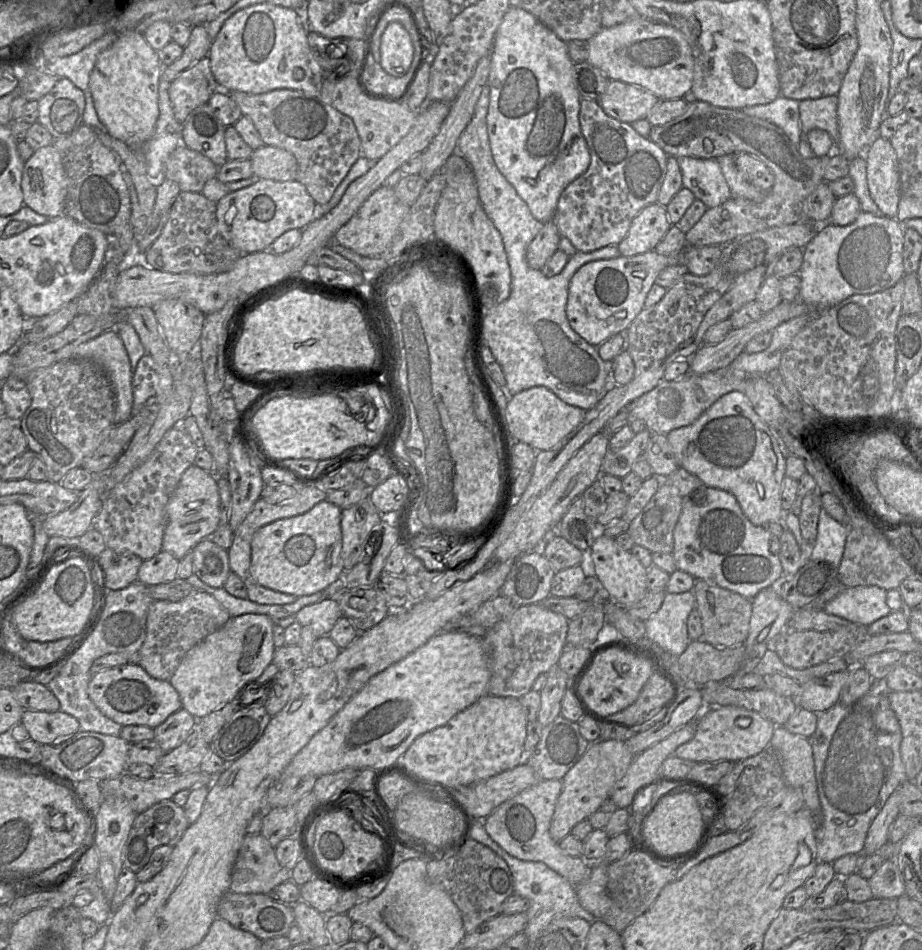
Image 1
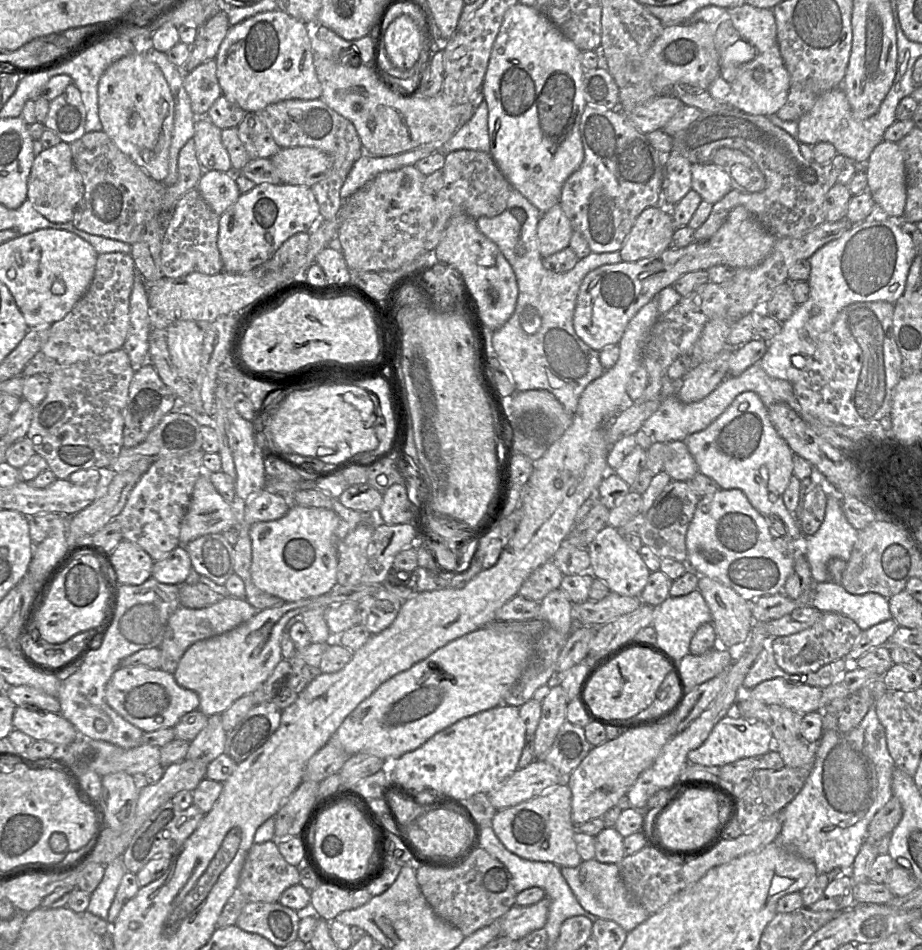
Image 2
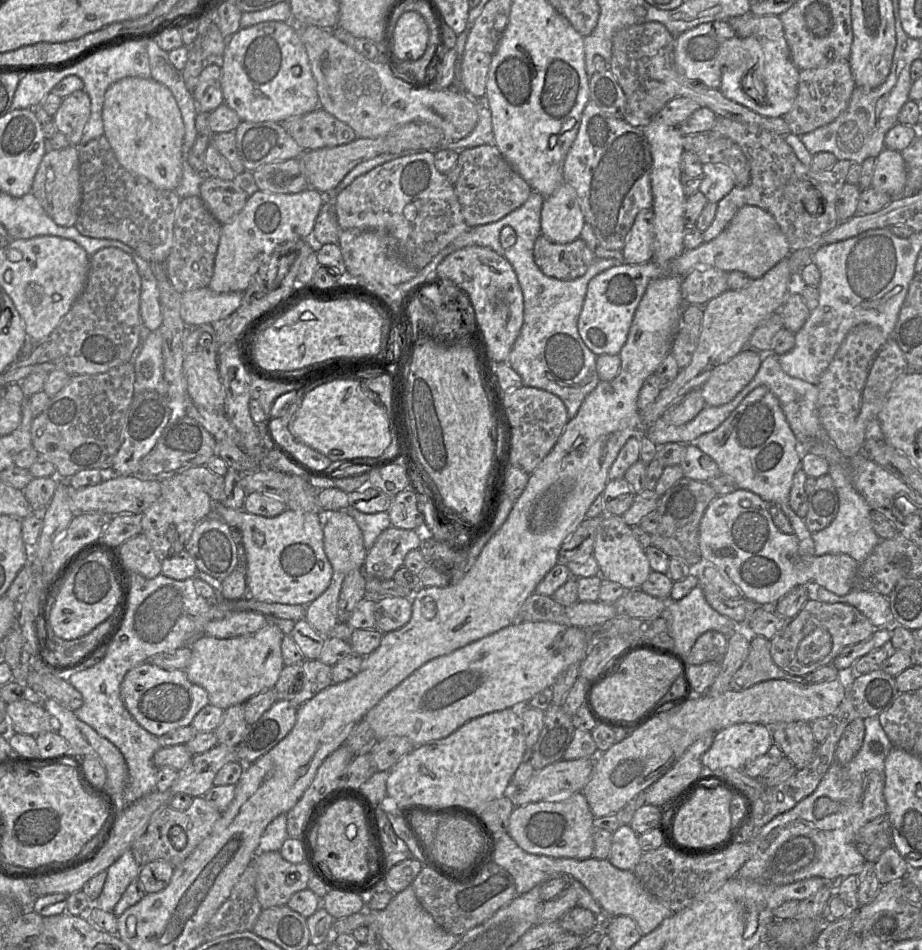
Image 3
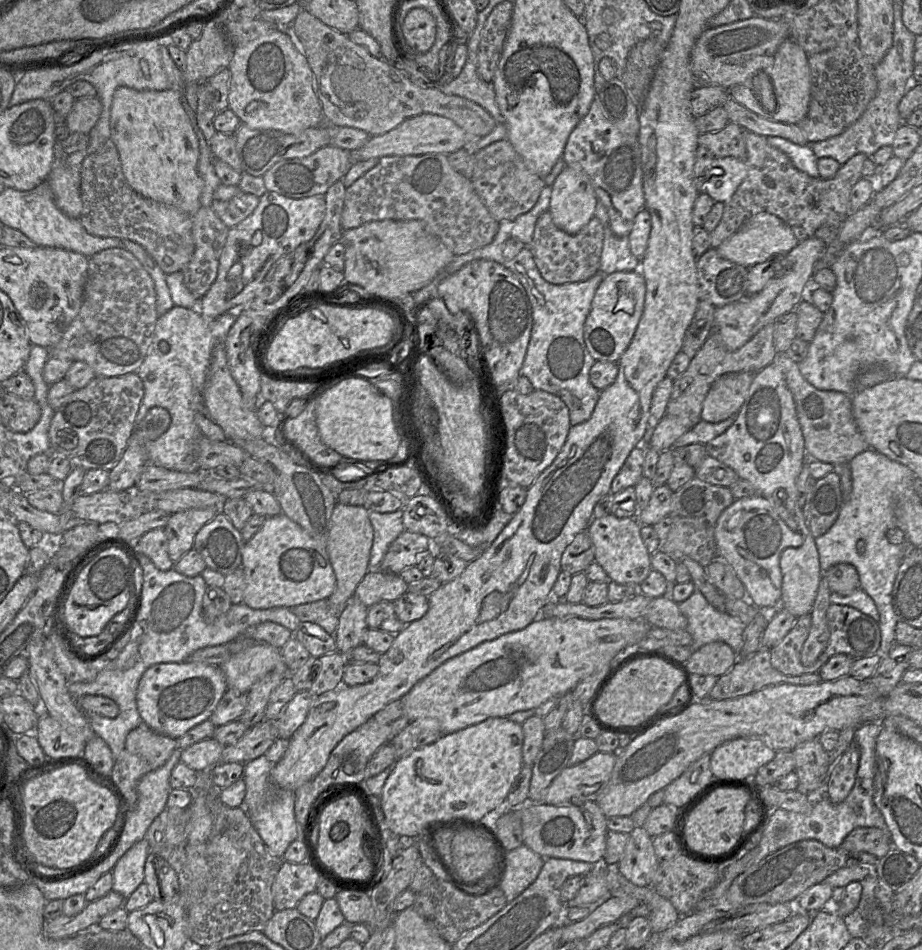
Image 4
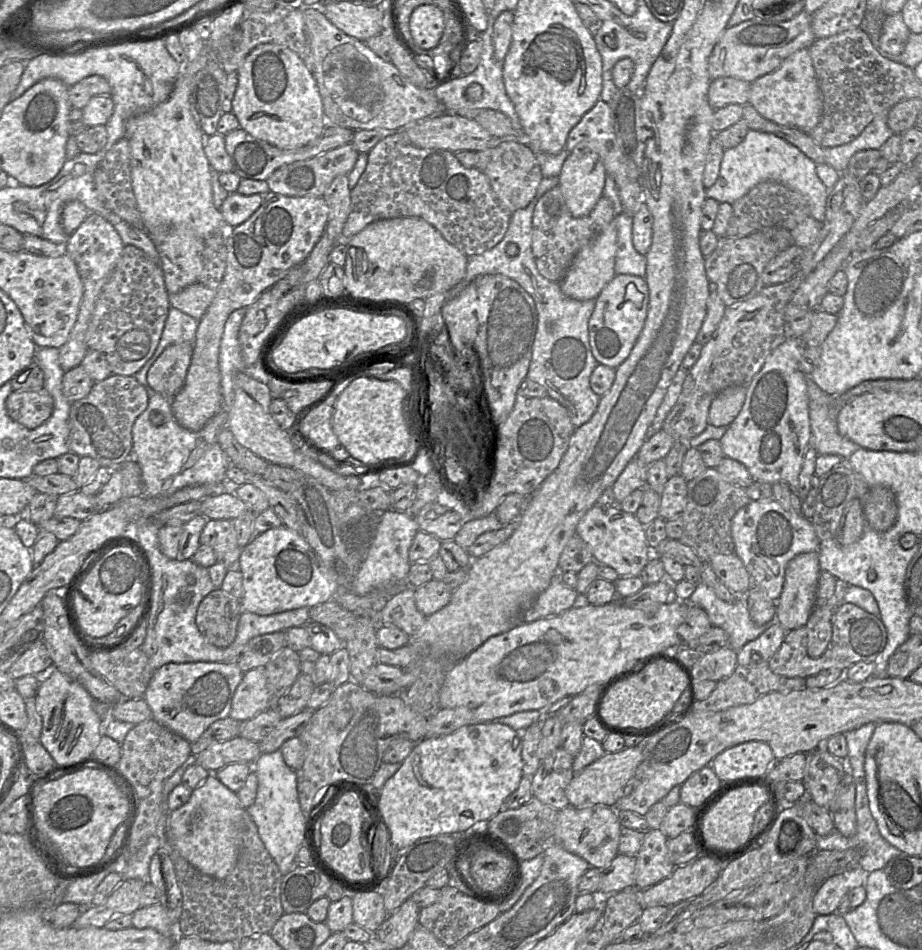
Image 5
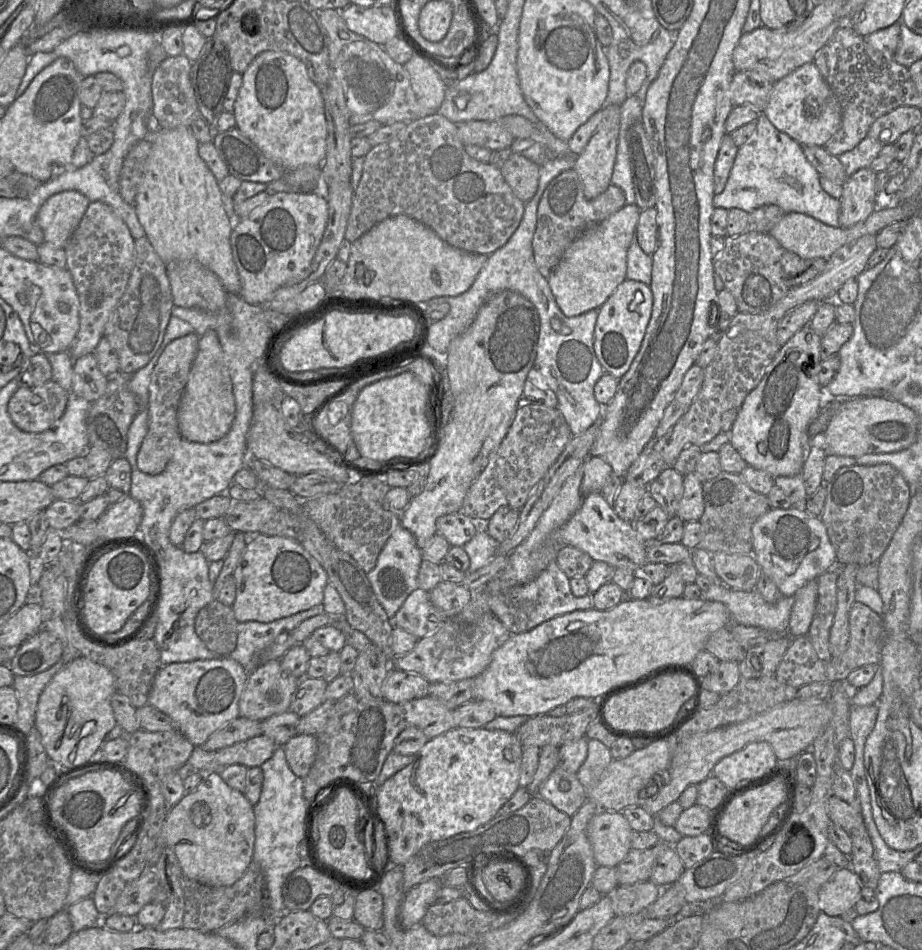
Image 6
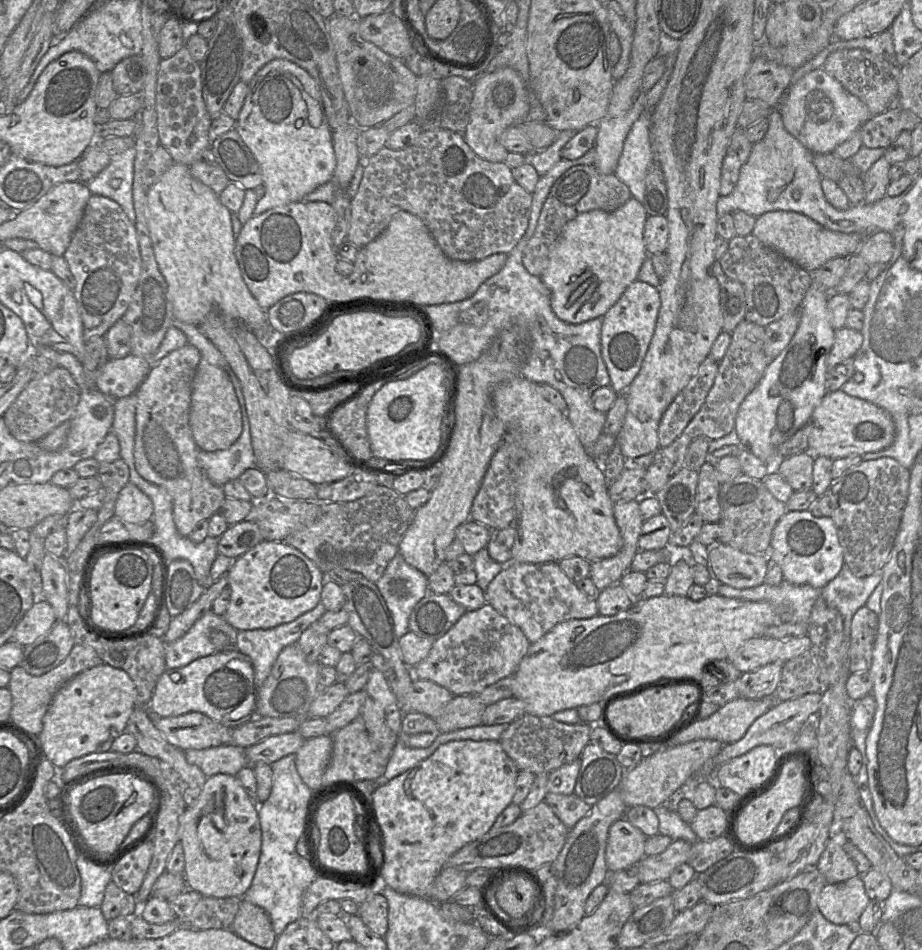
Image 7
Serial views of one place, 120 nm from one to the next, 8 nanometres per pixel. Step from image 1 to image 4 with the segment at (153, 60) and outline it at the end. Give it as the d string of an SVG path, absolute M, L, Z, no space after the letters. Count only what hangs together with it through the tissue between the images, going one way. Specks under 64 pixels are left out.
M115 90L110 131L120 157L123 174L138 194L178 208L190 217L202 207L203 180L198 174L199 140L182 106L182 94L174 90Z

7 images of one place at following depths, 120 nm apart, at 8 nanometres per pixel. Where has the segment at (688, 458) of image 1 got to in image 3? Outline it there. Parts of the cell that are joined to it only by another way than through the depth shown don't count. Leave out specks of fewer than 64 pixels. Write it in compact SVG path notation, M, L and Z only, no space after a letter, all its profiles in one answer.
M758 386L752 390L717 429L699 436L690 444L694 444L702 452L709 455L717 463L721 474L731 477L736 482L738 489L753 492L767 503L778 504L789 518L794 534L799 540L798 556L801 558L815 556L812 533L808 530L804 520L789 505L793 477L795 472L801 468L803 452L777 397L766 386Z

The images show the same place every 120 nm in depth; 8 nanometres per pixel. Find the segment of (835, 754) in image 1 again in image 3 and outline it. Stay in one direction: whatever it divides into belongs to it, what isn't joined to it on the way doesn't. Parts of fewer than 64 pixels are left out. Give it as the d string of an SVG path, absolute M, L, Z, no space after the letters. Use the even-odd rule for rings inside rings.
M878 716L865 718L864 729L862 747L849 763L840 765L834 760L811 795L791 810L773 818L749 841L752 843L752 856L739 869L737 878L761 882L778 849L797 836L805 836L813 841L815 858L808 866L793 874L795 882L812 877L832 881L839 877L857 876L863 870L866 860L857 850L857 834L866 823L887 813L883 793L884 761L892 748ZM874 741L881 744L881 751L877 754L870 750L870 744Z

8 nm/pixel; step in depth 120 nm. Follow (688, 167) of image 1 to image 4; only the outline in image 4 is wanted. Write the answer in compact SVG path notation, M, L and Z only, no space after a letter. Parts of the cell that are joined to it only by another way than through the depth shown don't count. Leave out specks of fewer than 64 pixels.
M714 158L700 193L708 194L714 202L725 204L744 181L747 173L746 159Z

